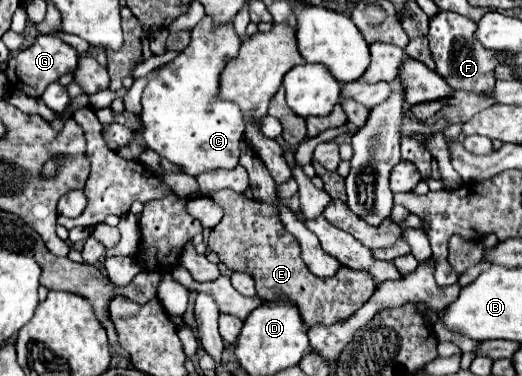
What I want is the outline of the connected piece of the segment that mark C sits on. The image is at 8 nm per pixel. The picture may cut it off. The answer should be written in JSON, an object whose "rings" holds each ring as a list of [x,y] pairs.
{"rings":[[[204,16],[190,32],[190,44],[176,56],[170,64],[162,66],[162,70],[148,82],[142,94],[142,114],[140,120],[146,126],[144,140],[146,144],[156,150],[162,158],[170,160],[184,168],[186,174],[198,176],[206,170],[216,168],[234,168],[240,156],[240,138],[244,134],[244,118],[236,104],[224,102],[218,98],[218,76],[228,58],[236,56],[240,50],[240,36],[234,30],[234,24],[214,24],[212,16]]]}

